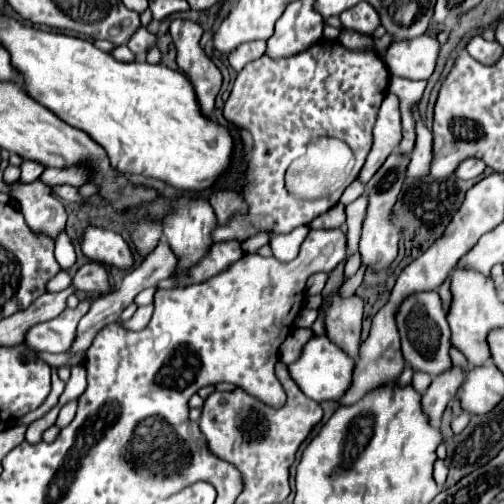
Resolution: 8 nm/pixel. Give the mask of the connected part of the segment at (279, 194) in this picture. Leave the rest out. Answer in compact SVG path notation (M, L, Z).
M328 38L318 40L314 46L290 58L262 56L246 64L240 70L222 112L228 122L238 126L244 144L242 150L244 184L240 196L248 204L248 212L234 214L226 224L216 224L216 230L212 232L212 244L228 242L228 240L244 242L258 232L270 232L270 234L292 232L294 228L310 224L314 218L336 206L342 190L334 192L334 200L302 200L288 194L288 190L284 188L284 174L290 162L296 158L296 154L302 154L306 150L306 144L320 136L332 136L344 140L352 148L358 166L362 166L372 146L372 126L376 122L376 110L380 108L380 102L388 92L388 82L390 82L390 72L384 60L382 58L378 60L378 54L374 50L348 50L338 40L328 40Z

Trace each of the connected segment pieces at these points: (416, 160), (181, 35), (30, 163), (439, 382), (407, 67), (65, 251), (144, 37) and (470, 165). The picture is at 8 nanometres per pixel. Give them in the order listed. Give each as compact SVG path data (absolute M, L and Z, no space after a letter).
M418 110L416 114L416 146L412 150L412 162L408 166L408 176L428 176L430 164L432 164L432 132L426 128L426 124L420 120Z
M174 20L170 34L176 46L176 64L194 86L202 116L212 116L216 94L222 86L222 74L200 48L202 28L190 20Z
M24 160L20 168L22 168L20 182L32 182L32 180L40 178L40 174L46 170L46 166L42 162L34 162L34 160Z
M452 366L444 374L438 374L422 394L422 408L436 428L440 426L440 418L448 400L458 392L462 380L464 380L464 370Z
M418 36L404 42L392 42L386 50L386 64L392 76L408 80L430 78L430 38Z
M64 230L56 236L56 260L58 260L62 270L68 270L76 262L74 246L72 246L72 242Z
M140 26L140 30L136 30L132 36L130 36L130 40L126 42L126 46L134 52L134 54L138 54L140 58L148 52L148 48L150 46L154 46L156 44L156 36L154 34L150 34L144 26Z
M468 158L468 162L462 162L460 164L460 170L456 170L456 178L462 178L462 180L470 180L470 178L478 178L482 172L486 170L486 164L476 160L476 158Z

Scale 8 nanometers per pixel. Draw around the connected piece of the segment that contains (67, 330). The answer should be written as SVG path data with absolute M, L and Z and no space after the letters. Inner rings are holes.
M86 298L76 308L66 308L60 316L32 326L28 330L24 342L36 352L68 352L76 338L76 326L78 326L80 318L88 312L90 304L92 304L92 298ZM38 342L40 342L40 348L38 348ZM42 342L44 342L44 346L42 346Z

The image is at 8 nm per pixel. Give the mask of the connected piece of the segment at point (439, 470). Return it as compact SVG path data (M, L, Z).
M438 459L434 464L433 477L439 486L443 486L448 476L449 469L444 465L444 461Z

